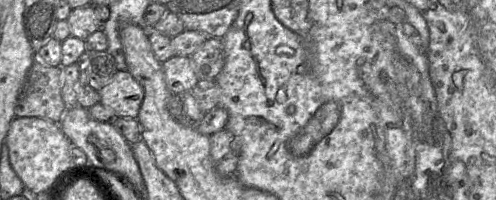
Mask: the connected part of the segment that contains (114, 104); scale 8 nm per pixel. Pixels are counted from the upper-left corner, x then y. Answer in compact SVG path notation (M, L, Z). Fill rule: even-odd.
M128 70L116 71L111 80L101 90L100 103L111 108L119 117L136 118L144 99L144 89Z

